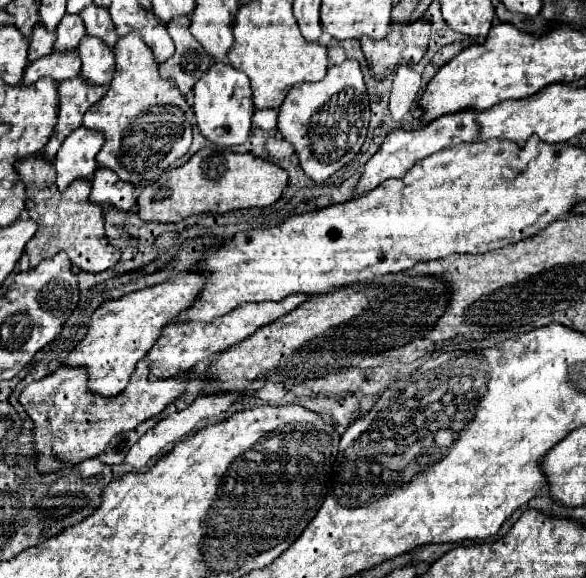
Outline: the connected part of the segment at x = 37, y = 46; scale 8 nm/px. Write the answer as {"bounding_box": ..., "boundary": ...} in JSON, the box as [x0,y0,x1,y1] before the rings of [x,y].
{"bounding_box":[29,25,55,61],"boundary":[[[37,25],[37,27],[33,29],[33,35],[31,35],[29,61],[41,59],[41,57],[53,53],[53,45],[55,45],[55,33],[47,31],[43,25]]]}

